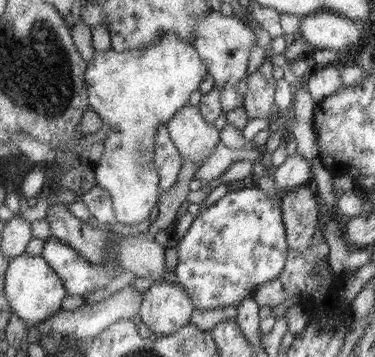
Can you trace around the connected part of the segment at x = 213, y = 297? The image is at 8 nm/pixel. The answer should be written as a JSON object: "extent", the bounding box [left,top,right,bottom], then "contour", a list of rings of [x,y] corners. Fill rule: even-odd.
{"extent":[174,186,286,308],"contour":[[[245,186],[228,191],[216,203],[204,209],[192,222],[184,237],[177,240],[178,264],[174,268],[174,276],[184,286],[198,308],[237,307],[244,299],[254,295],[254,288],[269,283],[277,278],[286,264],[286,234],[284,222],[280,218],[280,200],[268,200],[268,194],[258,190],[258,186]]]}

